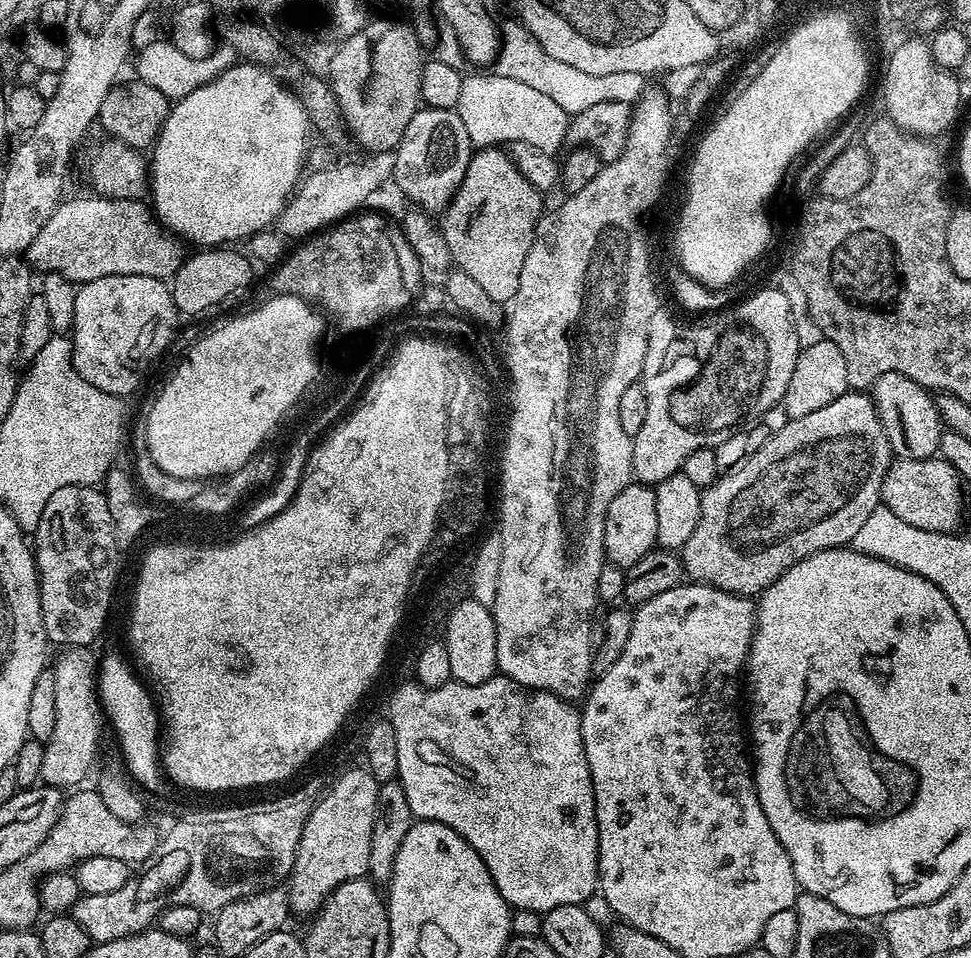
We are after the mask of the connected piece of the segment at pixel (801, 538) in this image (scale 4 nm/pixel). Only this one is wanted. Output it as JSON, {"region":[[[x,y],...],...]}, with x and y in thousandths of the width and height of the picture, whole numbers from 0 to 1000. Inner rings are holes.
{"region":[[[889,408],[868,409],[863,415],[859,415],[859,420],[855,420],[855,424],[847,424],[847,428],[838,428],[826,436],[813,436],[809,445],[805,445],[805,449],[801,449],[801,453],[794,455],[772,479],[766,481],[762,487],[754,490],[753,493],[738,497],[730,509],[724,510],[721,519],[723,524],[721,544],[715,557],[711,557],[711,562],[706,562],[703,572],[698,576],[700,587],[704,590],[705,602],[718,610],[734,610],[739,616],[754,618],[758,622],[779,624],[783,619],[788,618],[804,599],[814,595],[814,591],[826,587],[826,582],[852,572],[867,572],[876,569],[880,557],[884,557],[884,552],[891,547],[892,541],[896,541],[896,537],[900,537],[900,532],[907,529],[908,503],[920,479],[919,467],[908,449],[905,436],[902,435],[898,416]]]}

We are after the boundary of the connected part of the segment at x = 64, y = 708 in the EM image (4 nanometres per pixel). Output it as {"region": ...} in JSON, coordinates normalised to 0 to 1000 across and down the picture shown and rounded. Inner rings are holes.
{"region":[[[91,674],[66,676],[56,694],[56,766],[45,777],[41,814],[63,825],[74,825],[85,819],[82,817],[90,812],[95,792],[99,789],[99,780],[103,777],[105,742],[100,727],[101,685],[95,680]]]}

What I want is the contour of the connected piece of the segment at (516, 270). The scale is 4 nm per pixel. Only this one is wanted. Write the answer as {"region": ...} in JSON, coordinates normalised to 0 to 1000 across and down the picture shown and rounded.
{"region":[[[511,152],[487,158],[479,185],[456,219],[457,231],[453,230],[451,237],[463,259],[467,277],[484,286],[505,311],[516,315],[529,311],[542,265],[546,265],[552,246],[552,232],[558,224],[556,209],[557,200],[538,186],[522,158]]]}

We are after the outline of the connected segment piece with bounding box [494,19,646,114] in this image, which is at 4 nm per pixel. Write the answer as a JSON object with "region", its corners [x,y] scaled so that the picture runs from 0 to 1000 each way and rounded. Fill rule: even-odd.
{"region":[[[530,20],[517,25],[515,55],[509,64],[510,78],[520,84],[538,86],[554,98],[562,98],[566,106],[575,106],[579,115],[592,119],[619,106],[641,106],[652,110],[665,95],[664,80],[657,76],[604,77],[586,66],[566,61],[550,39]]]}

